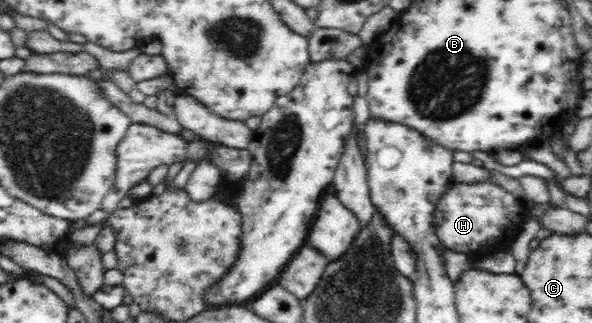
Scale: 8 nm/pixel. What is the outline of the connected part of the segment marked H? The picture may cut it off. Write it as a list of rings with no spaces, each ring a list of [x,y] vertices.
[[[452,182],[434,209],[432,224],[436,236],[446,249],[468,255],[478,252],[482,246],[490,246],[497,242],[502,242],[506,247],[526,220],[529,208],[528,201],[518,203],[512,193],[499,185],[490,182]]]

